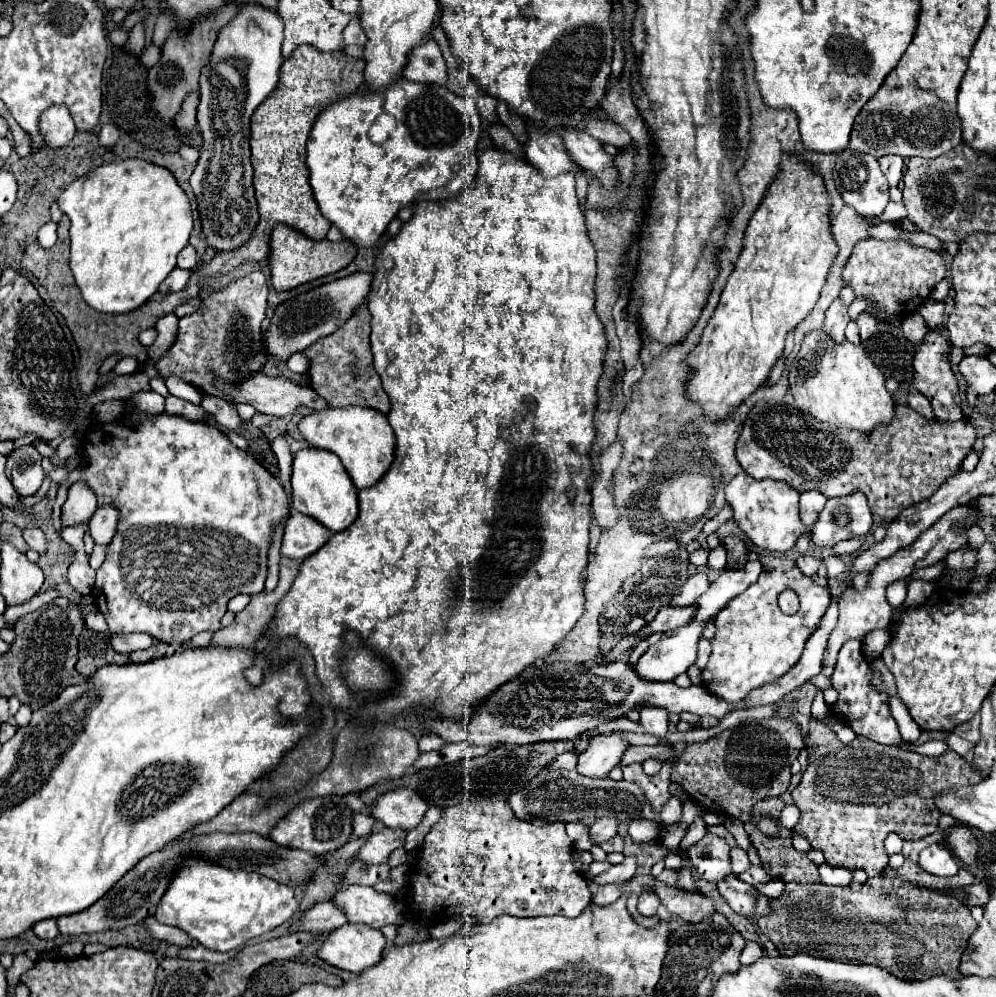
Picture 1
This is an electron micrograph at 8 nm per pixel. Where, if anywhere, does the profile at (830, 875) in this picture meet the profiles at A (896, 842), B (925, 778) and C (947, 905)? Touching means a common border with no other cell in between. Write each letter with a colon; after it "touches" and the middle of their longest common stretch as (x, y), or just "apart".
A: apart
B: touches (839, 864)
C: touches (826, 883)

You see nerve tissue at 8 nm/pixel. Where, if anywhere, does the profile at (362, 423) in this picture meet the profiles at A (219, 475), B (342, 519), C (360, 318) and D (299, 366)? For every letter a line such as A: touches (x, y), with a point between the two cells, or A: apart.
A: apart
B: touches (340, 462)
C: touches (361, 406)
D: apart

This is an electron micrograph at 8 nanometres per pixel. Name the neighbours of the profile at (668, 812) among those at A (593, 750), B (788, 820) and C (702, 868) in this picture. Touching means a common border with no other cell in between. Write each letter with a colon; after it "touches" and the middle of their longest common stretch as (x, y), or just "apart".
A: touches (586, 775)
B: apart
C: apart

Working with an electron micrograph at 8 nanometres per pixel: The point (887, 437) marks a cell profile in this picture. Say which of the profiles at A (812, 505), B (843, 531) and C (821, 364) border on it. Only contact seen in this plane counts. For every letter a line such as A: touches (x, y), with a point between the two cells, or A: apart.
A: touches (815, 489)
B: touches (863, 495)
C: touches (845, 427)

